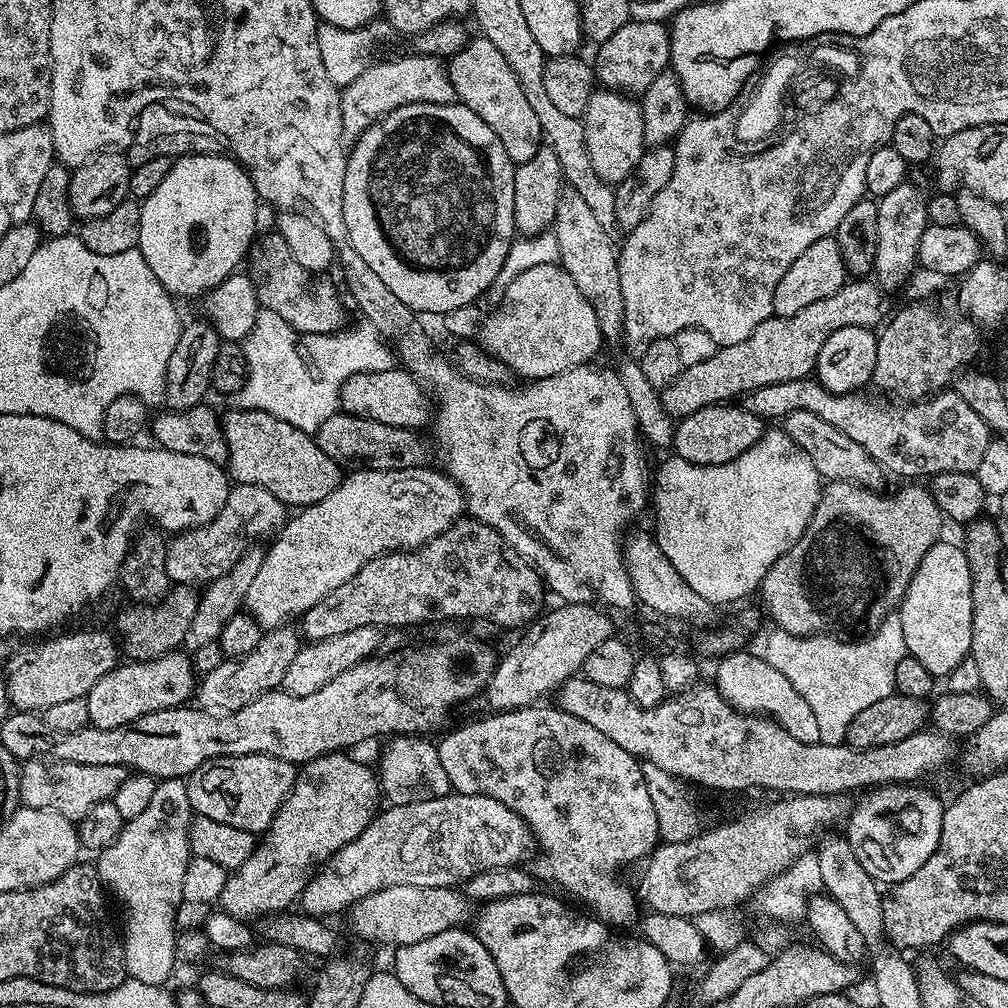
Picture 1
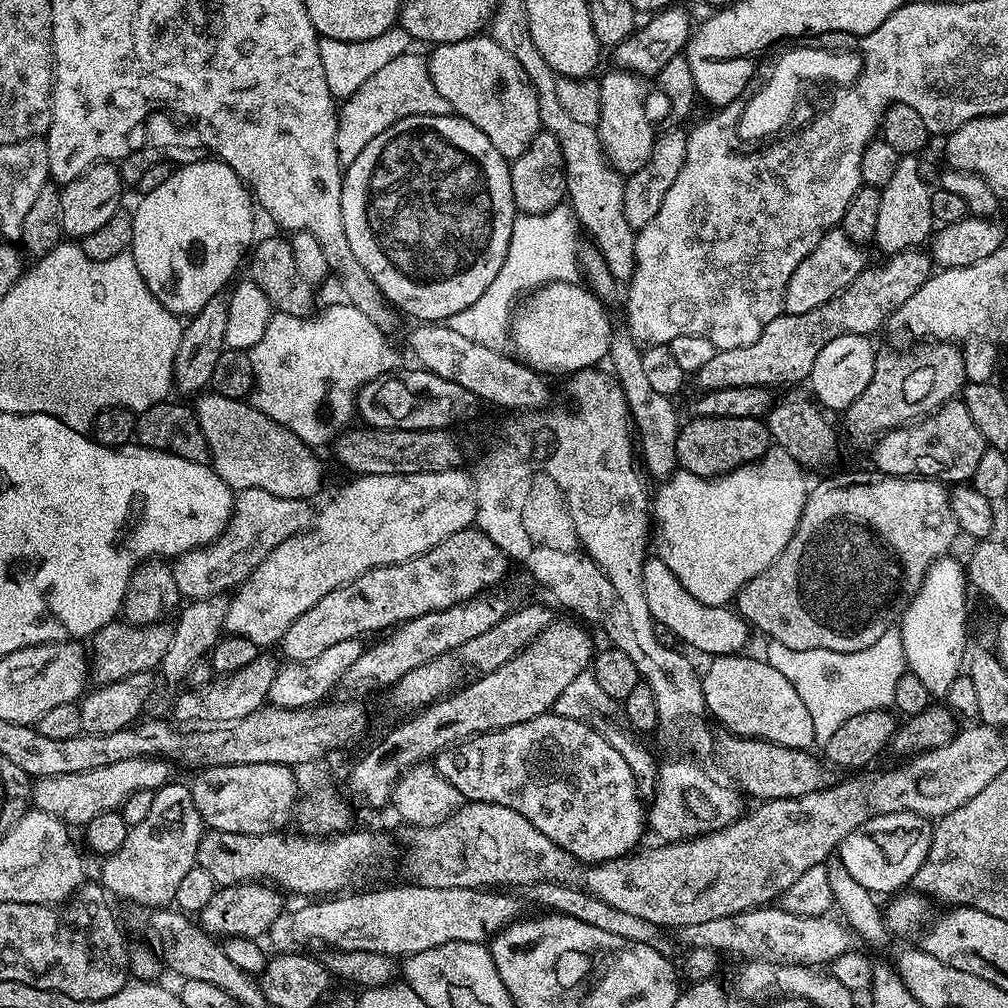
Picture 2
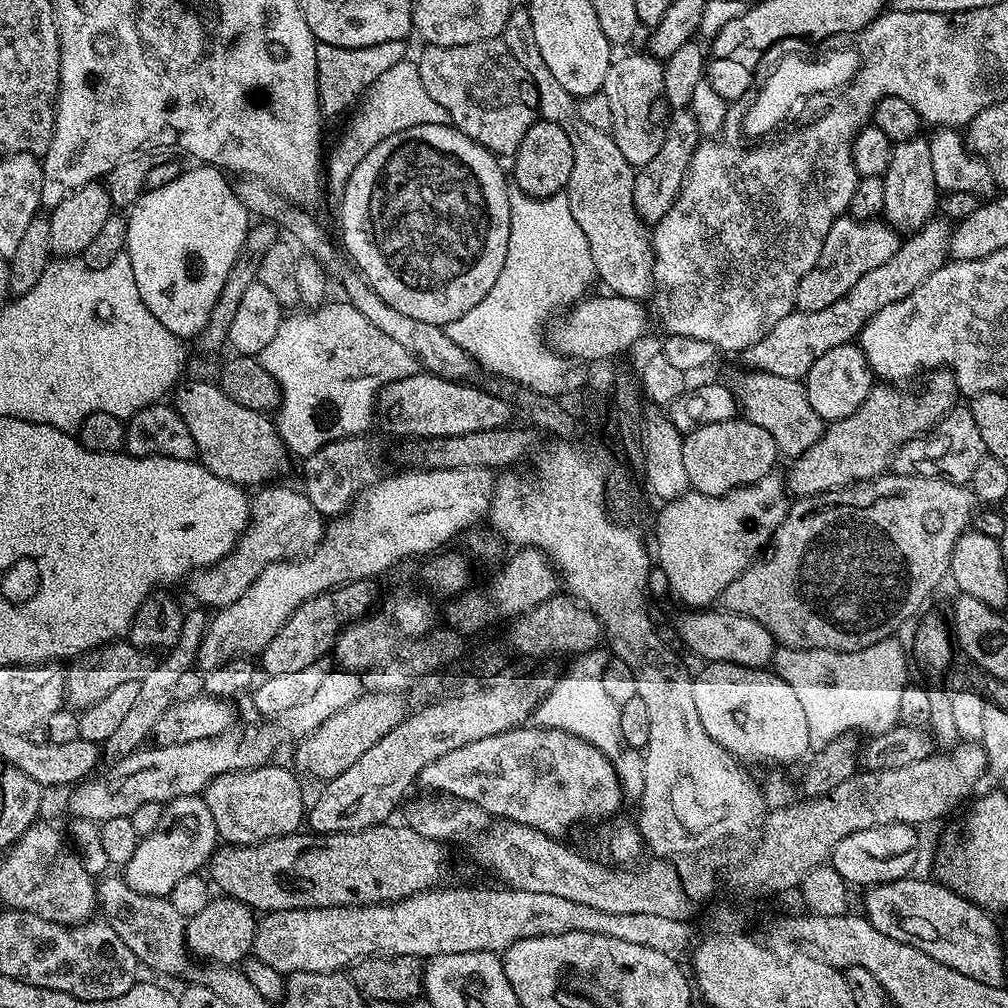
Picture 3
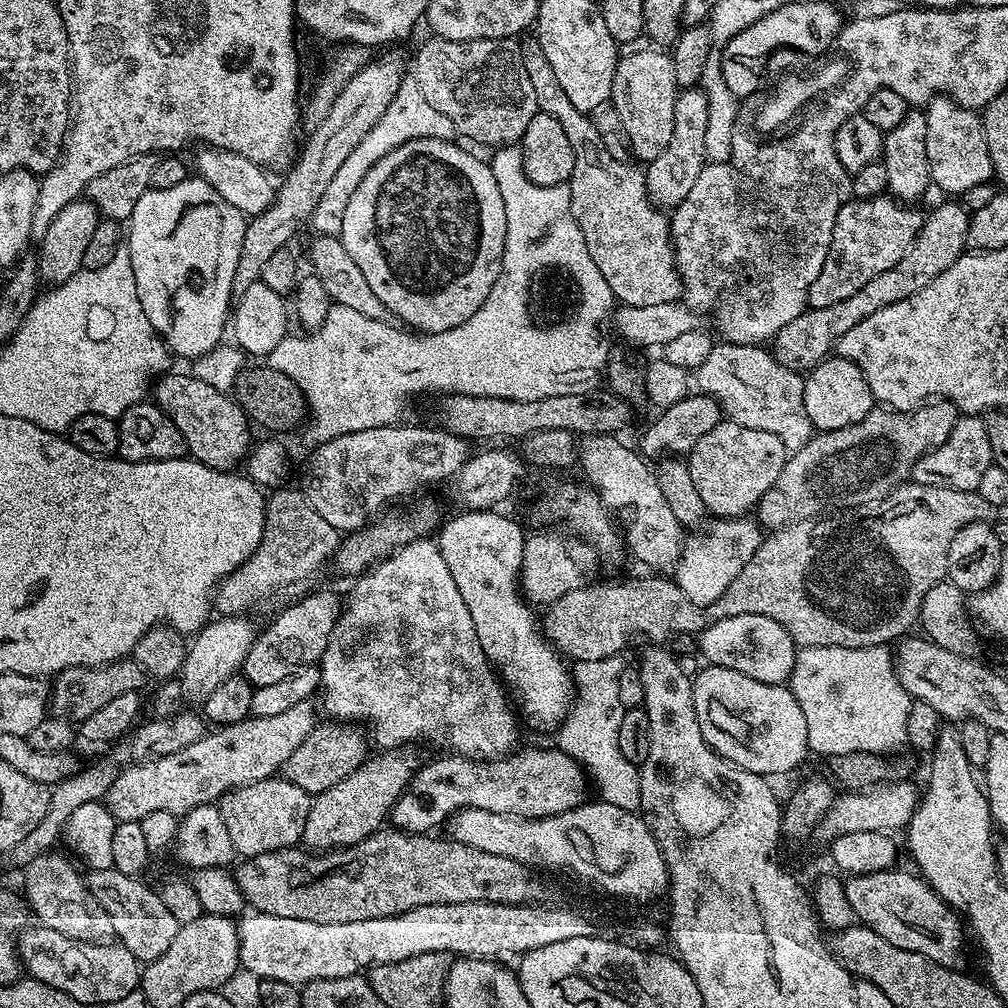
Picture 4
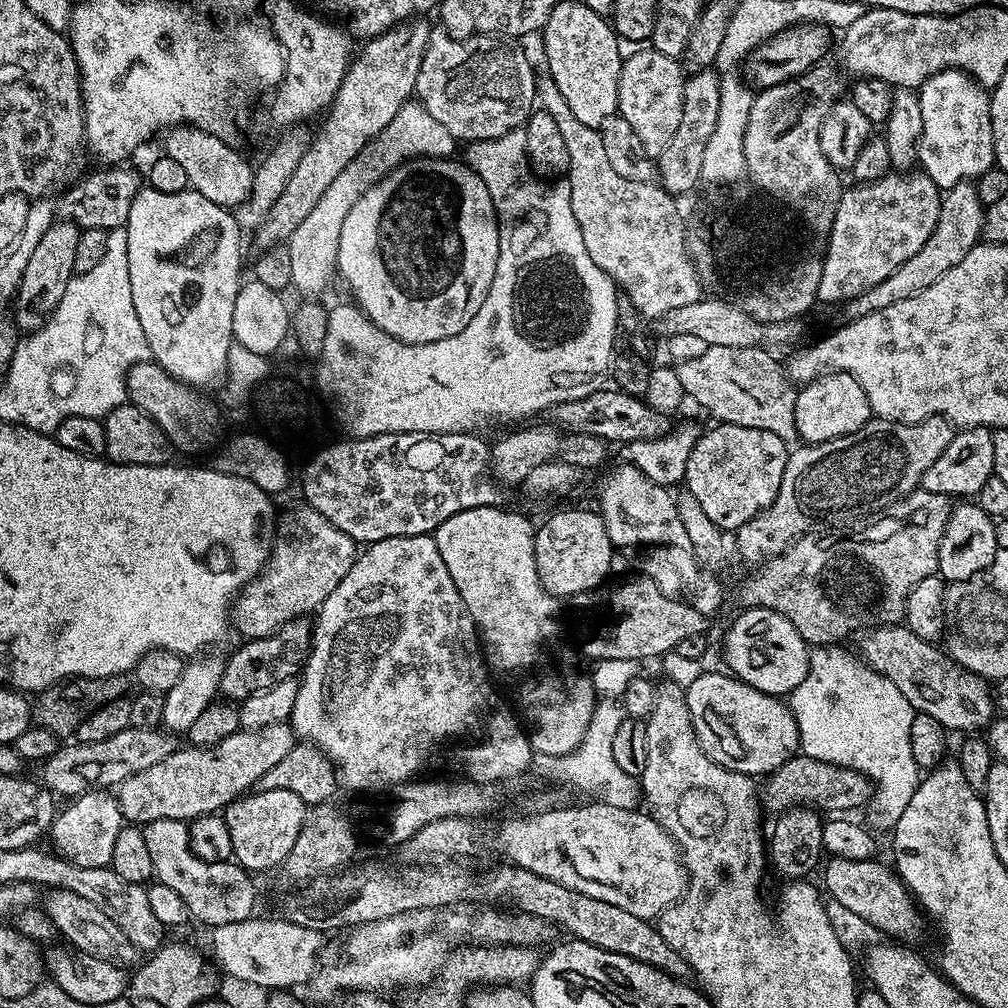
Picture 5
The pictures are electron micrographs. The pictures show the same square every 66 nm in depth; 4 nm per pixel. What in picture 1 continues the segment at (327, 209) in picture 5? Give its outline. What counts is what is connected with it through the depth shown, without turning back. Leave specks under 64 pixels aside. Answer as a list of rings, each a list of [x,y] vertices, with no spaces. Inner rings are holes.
[[[400,56],[397,60],[380,60],[369,63],[368,68],[342,88],[342,128],[344,140],[354,142],[375,120],[398,110],[398,106],[410,106],[414,102],[450,104],[457,99],[452,80],[448,76],[445,61],[438,56]]]

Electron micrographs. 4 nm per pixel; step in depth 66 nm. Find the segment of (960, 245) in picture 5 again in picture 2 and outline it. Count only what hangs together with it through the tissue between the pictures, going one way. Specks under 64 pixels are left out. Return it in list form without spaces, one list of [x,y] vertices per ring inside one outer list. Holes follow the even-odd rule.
[[[911,248],[905,252],[889,255],[885,260],[888,260],[885,264],[876,264],[873,268],[872,265],[865,267],[864,272],[858,274],[858,278],[854,278],[854,282],[850,282],[846,290],[830,298],[830,302],[822,302],[822,306],[814,310],[806,310],[806,314],[781,314],[778,318],[774,318],[774,322],[770,322],[770,326],[762,330],[758,342],[750,342],[750,346],[738,346],[734,350],[725,348],[717,350],[714,358],[710,358],[710,362],[706,362],[706,366],[702,366],[702,370],[695,373],[694,380],[701,384],[699,387],[705,392],[726,390],[730,386],[759,388],[777,386],[776,384],[796,384],[799,380],[807,381],[810,370],[814,370],[814,358],[818,358],[826,342],[831,342],[833,338],[842,338],[842,334],[871,337],[872,332],[878,331],[879,328],[883,329],[887,325],[892,312],[898,310],[898,306],[902,306],[902,302],[906,302],[906,298],[910,298],[914,290],[922,287],[934,271],[931,255],[920,248]]]

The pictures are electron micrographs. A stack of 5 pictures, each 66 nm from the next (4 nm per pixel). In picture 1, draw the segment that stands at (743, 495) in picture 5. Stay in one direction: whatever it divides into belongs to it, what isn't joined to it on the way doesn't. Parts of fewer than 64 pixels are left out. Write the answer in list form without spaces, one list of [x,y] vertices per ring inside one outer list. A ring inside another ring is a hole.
[[[729,402],[711,404],[694,414],[679,417],[672,433],[671,447],[675,455],[698,466],[718,466],[745,454],[766,431],[765,421],[750,414],[742,406]]]

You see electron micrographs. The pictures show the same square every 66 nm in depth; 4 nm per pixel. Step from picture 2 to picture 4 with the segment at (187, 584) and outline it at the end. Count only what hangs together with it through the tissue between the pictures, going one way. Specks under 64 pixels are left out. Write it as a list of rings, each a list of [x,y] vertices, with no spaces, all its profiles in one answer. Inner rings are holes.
[[[295,487],[275,489],[264,505],[264,529],[260,544],[242,566],[219,581],[214,592],[214,608],[220,616],[238,616],[247,608],[260,604],[271,592],[280,596],[296,598],[309,587],[316,571],[335,557],[340,547],[341,533],[330,526],[307,504],[306,498]]]

